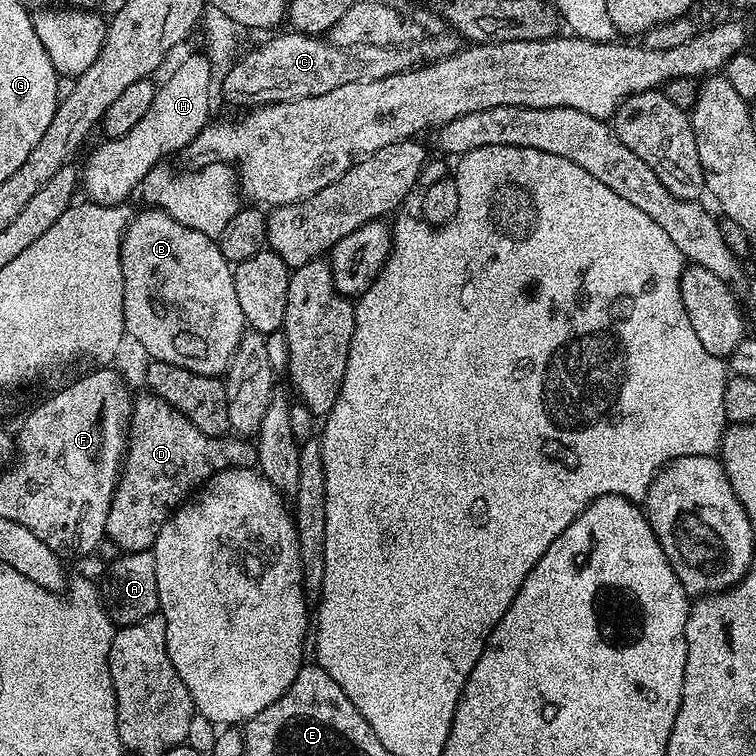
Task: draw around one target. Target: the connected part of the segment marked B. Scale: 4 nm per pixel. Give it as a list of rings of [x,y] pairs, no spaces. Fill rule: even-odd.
[[[160,208],[145,209],[133,215],[120,247],[124,331],[144,347],[145,354],[152,360],[170,362],[203,376],[223,377],[246,331],[242,306],[238,306],[238,294],[234,294],[233,265],[228,263],[213,237],[190,230],[190,226],[182,226],[182,222],[174,222],[174,218]]]

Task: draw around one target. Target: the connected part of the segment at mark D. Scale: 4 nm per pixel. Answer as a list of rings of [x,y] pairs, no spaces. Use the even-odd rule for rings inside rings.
[[[151,394],[137,395],[132,405],[132,418],[128,426],[128,447],[124,454],[124,462],[120,469],[120,479],[116,481],[116,492],[112,495],[112,505],[110,506],[110,514],[106,518],[106,536],[110,541],[120,547],[124,552],[147,552],[151,549],[152,543],[158,538],[158,534],[162,530],[162,526],[168,517],[188,499],[189,495],[196,491],[201,484],[207,484],[211,476],[216,476],[220,472],[226,471],[228,468],[256,468],[256,446],[251,439],[241,438],[235,434],[225,434],[222,436],[211,436],[210,434],[202,434],[202,430],[198,430],[198,426],[194,426],[194,422],[190,422],[181,414],[177,408],[171,408],[162,398]]]

